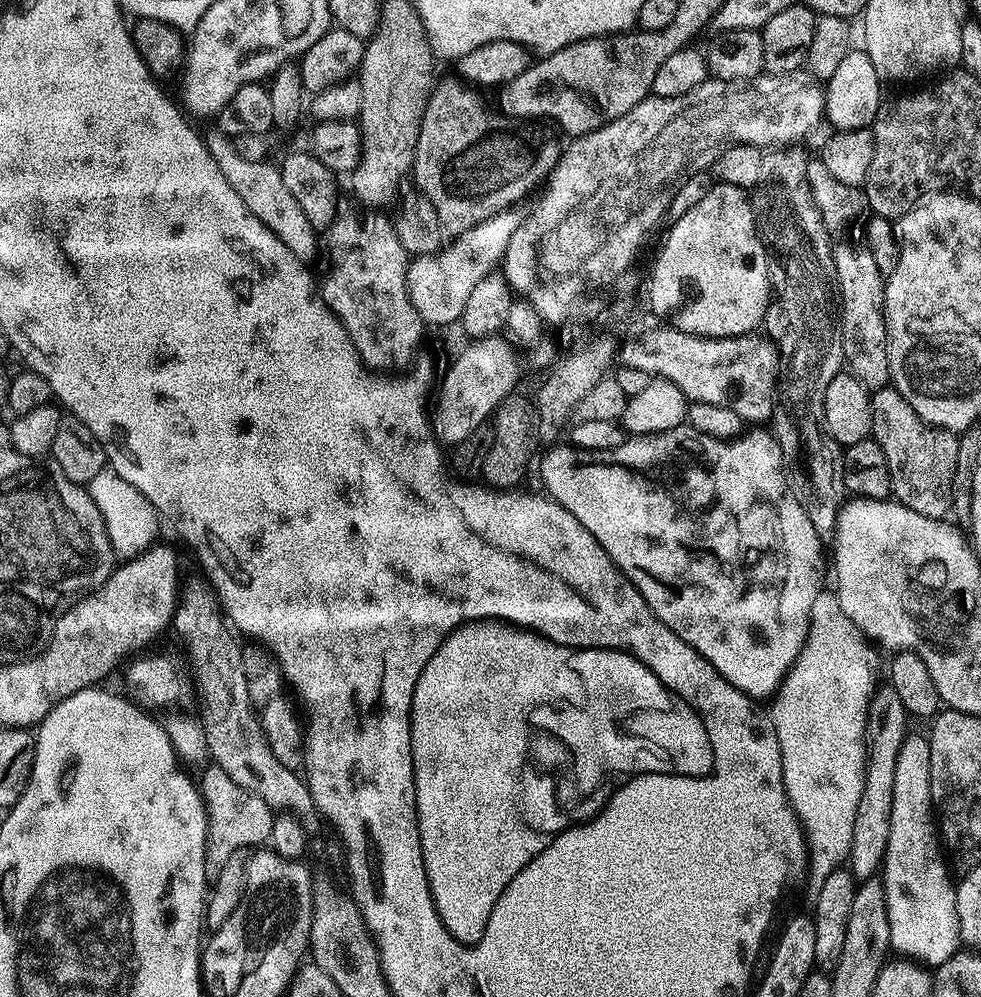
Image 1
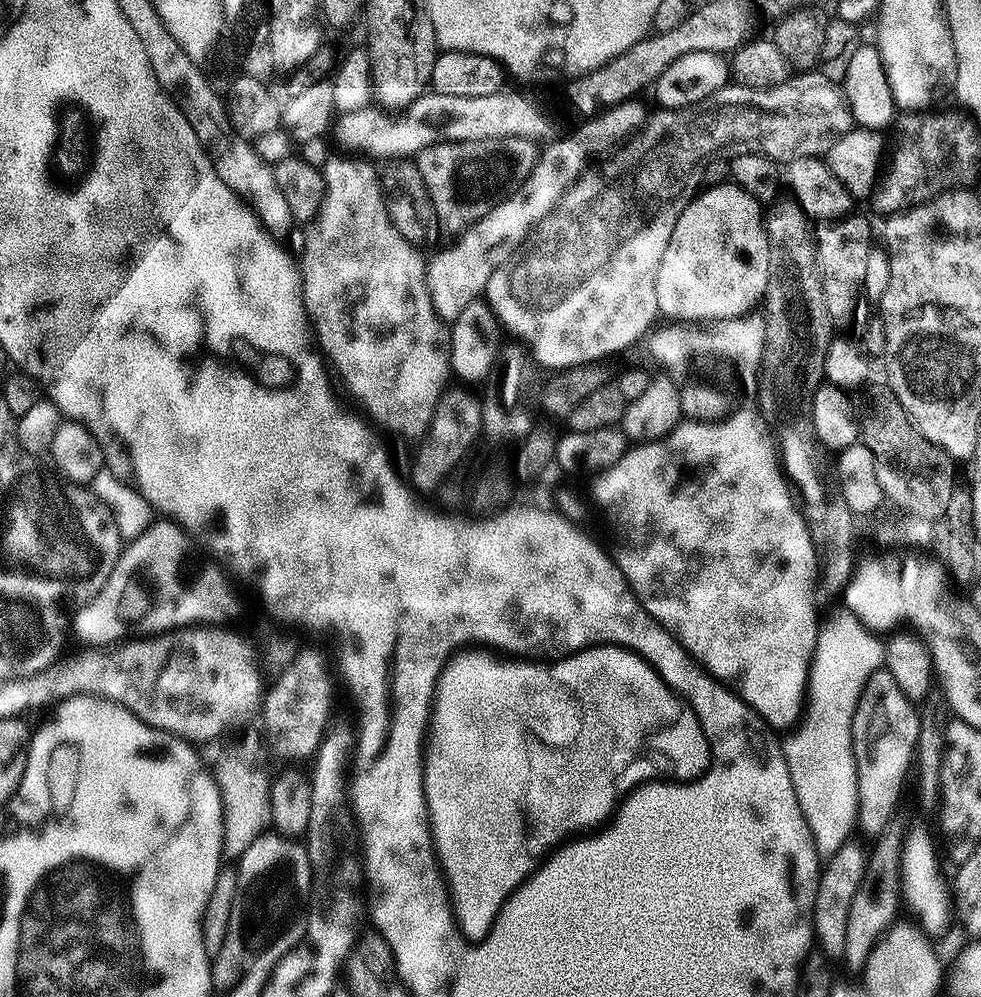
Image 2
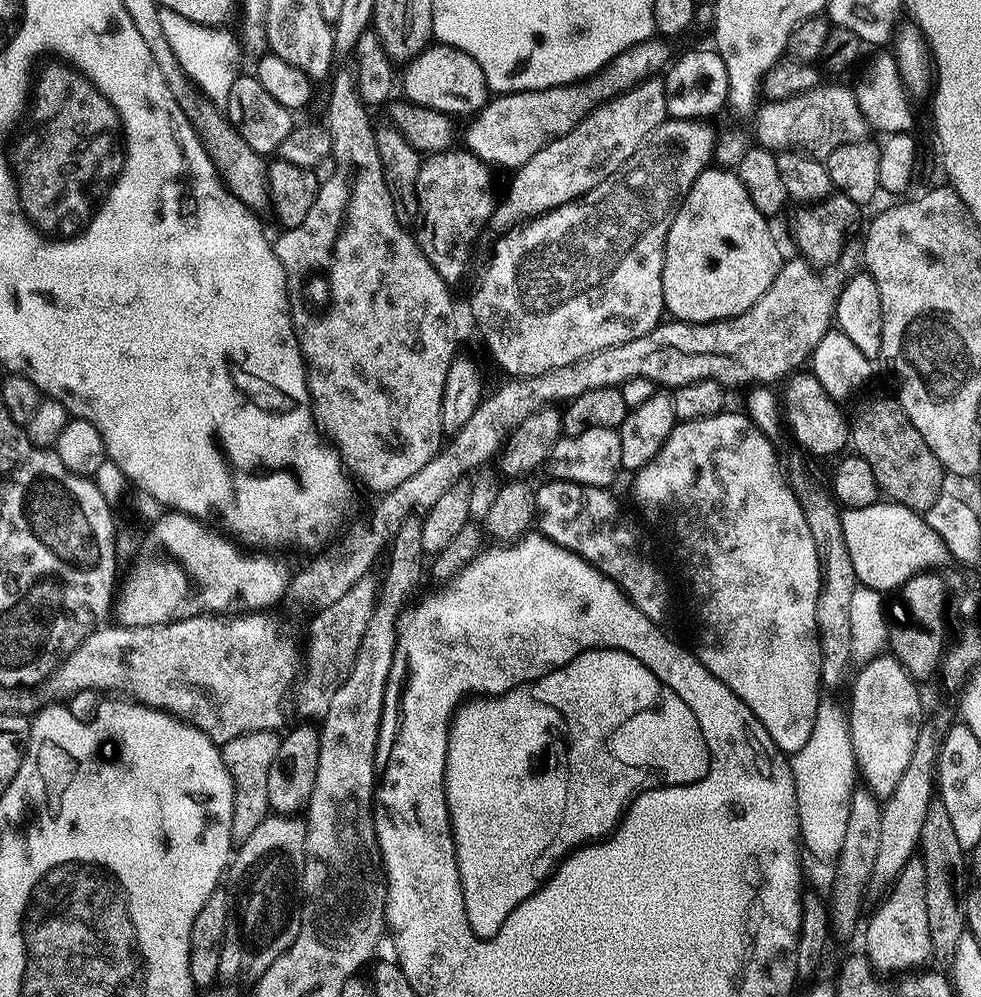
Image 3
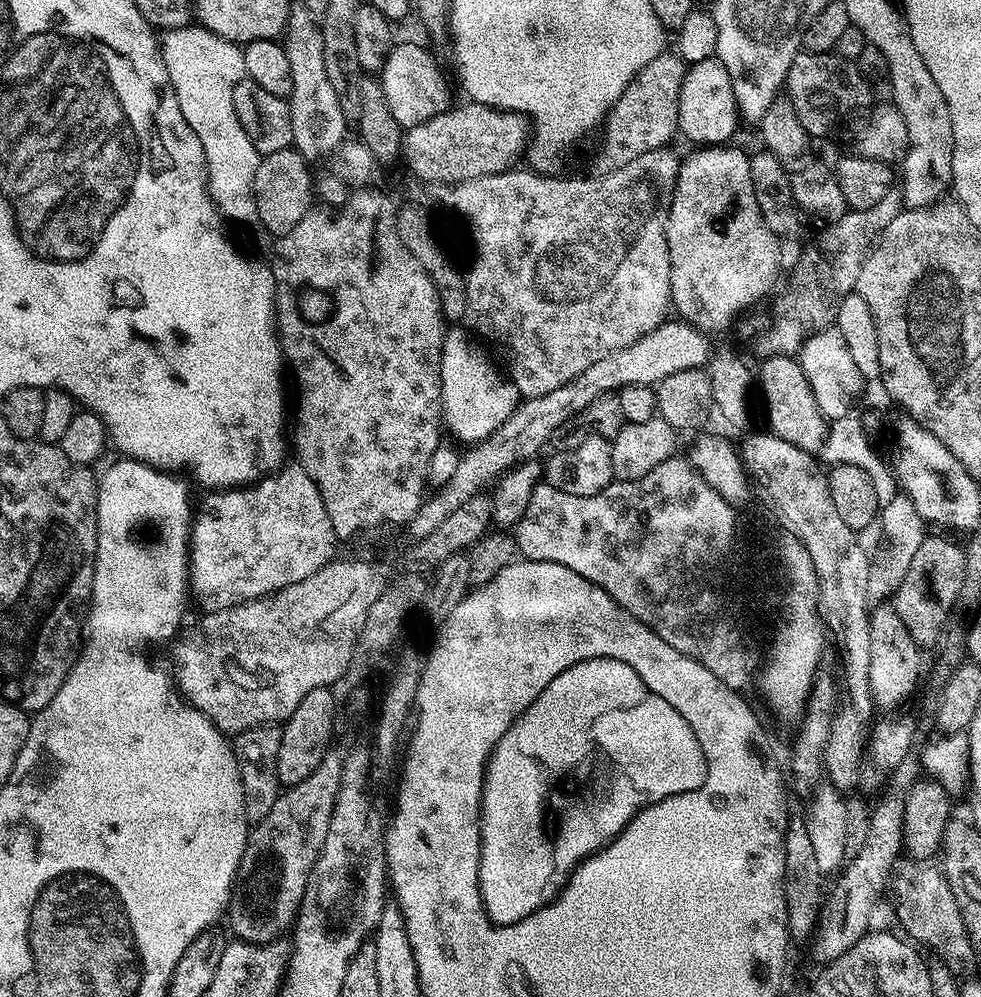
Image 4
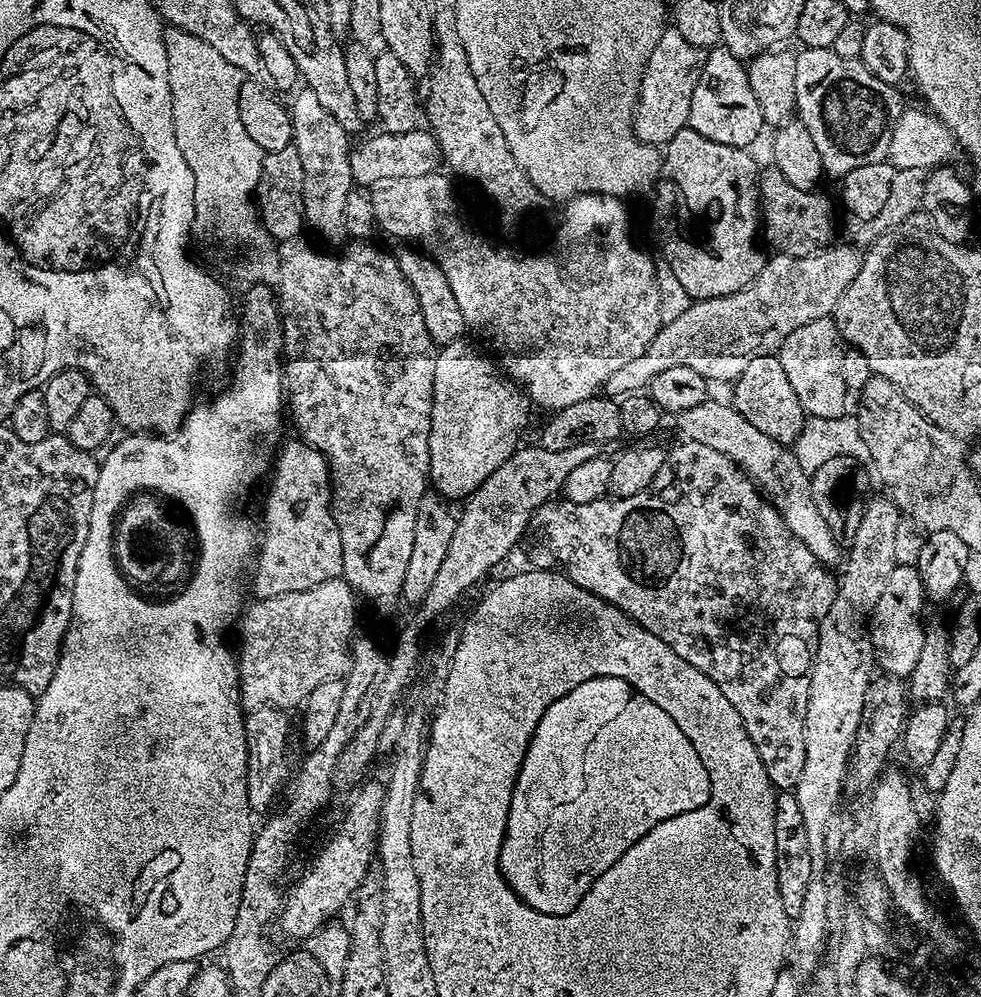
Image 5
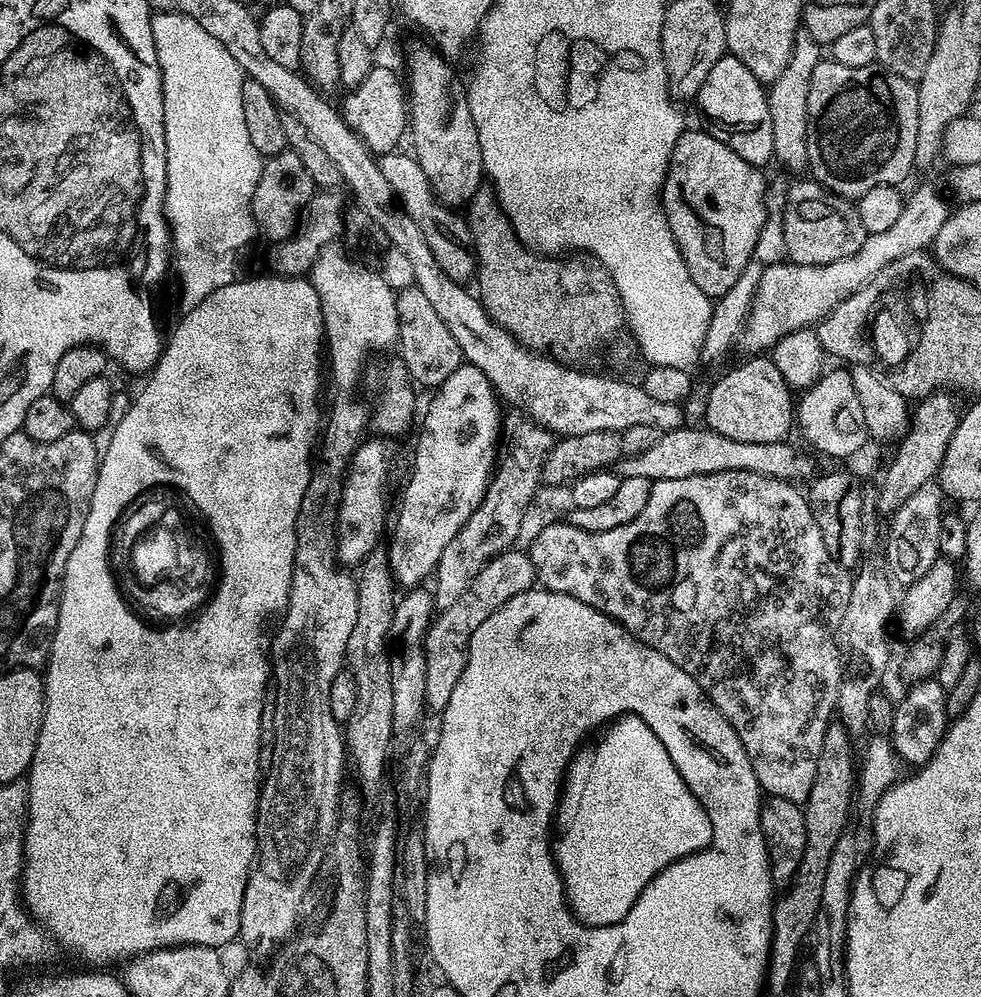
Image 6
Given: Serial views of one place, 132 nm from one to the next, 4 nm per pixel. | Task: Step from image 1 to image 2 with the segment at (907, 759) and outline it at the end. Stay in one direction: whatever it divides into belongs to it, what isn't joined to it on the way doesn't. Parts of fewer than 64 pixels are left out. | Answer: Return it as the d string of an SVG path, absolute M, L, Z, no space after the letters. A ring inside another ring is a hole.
M916 824L902 836L900 850L900 895L906 908L916 915L915 923L921 932L929 937L937 938L954 920L954 904L950 899L950 888L944 885L944 876L940 873L940 860L936 857L936 844L932 836Z

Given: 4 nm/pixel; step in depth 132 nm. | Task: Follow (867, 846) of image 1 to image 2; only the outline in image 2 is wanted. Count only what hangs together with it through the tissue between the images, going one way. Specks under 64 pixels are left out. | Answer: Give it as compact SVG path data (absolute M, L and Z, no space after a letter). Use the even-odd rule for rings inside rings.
M878 671L868 679L858 698L858 706L852 719L852 749L857 770L856 823L859 831L864 831L870 838L881 836L893 823L892 815L895 814L896 807L900 804L900 795L904 792L904 779L908 776L908 767L911 769L914 764L919 718L917 705L902 694L898 682L894 682L894 678L890 678L888 672Z

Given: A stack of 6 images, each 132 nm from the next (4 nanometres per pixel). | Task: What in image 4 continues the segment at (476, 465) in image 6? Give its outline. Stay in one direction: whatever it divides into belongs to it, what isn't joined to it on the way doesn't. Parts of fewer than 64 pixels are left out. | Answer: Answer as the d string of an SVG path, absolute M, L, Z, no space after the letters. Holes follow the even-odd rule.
M464 326L449 327L444 333L442 354L440 355L440 406L442 409L442 424L447 431L448 428L452 431L453 437L451 439L456 442L461 440L464 446L471 446L498 431L502 422L508 420L515 412L516 407L520 405L522 397L507 375L494 363L493 357L473 339L469 329L460 327Z

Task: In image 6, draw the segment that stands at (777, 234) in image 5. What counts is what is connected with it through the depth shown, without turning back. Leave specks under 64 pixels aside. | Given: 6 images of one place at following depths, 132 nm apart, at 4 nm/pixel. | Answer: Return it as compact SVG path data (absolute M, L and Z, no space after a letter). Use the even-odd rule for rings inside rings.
M811 178L789 183L784 197L784 250L794 264L818 266L850 258L862 246L866 233L851 199L837 196Z

